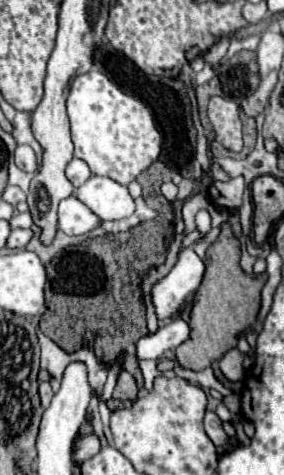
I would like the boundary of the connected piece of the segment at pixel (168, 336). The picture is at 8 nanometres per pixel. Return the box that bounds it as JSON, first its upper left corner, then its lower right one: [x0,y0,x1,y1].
[136,318,190,360]

